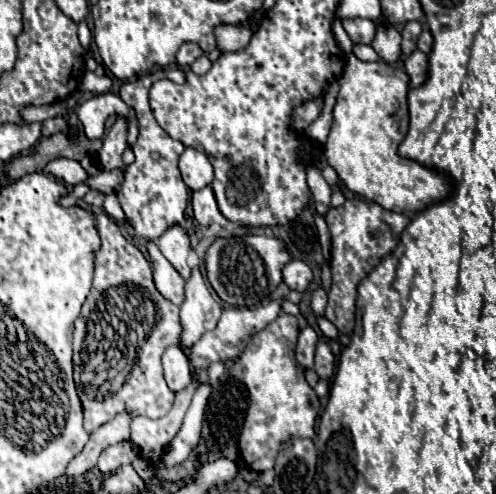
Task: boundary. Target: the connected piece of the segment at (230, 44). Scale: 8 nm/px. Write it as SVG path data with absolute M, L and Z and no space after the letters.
M216 25L214 35L216 35L216 45L222 53L240 51L248 45L248 41L252 37L252 29L238 27L238 25Z

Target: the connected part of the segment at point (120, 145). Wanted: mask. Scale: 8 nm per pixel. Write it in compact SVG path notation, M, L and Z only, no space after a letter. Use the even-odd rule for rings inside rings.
M116 117L114 125L102 139L102 147L96 151L96 161L102 171L120 169L126 171L122 161L122 153L128 149L128 121L124 117Z

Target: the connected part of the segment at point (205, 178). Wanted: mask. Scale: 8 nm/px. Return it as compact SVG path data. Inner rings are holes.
M186 149L180 155L180 165L178 167L180 167L180 173L182 173L184 183L192 191L198 191L198 189L210 185L212 179L214 179L210 157L206 153L202 153L202 151Z

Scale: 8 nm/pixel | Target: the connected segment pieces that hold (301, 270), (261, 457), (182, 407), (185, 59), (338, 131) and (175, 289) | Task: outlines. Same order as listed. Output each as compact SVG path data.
M292 259L292 261L284 267L284 283L286 283L290 289L304 291L310 281L312 281L312 271L310 271L310 267L308 267L304 261Z
M280 313L266 329L256 333L244 353L230 367L230 375L242 381L250 393L248 413L240 431L240 459L256 473L274 467L274 457L282 441L290 437L314 437L320 401L304 379L304 369L294 357L298 323L294 315Z
M192 371L192 381L188 385L188 389L182 389L180 393L176 393L174 407L164 417L156 419L156 421L148 419L148 417L132 419L130 441L140 449L138 451L140 457L144 461L148 461L152 467L156 467L160 463L172 437L176 437L176 433L180 431L184 413L186 413L196 389L198 389L198 379L196 379L196 373Z
M184 43L184 45L178 49L178 53L176 53L176 63L178 63L180 67L188 67L188 65L194 63L200 55L204 55L204 53L202 53L202 49L200 49L196 43Z
M348 55L344 73L338 77L338 85L340 85L340 91L334 103L334 111L332 111L334 121L330 127L328 141L324 145L324 155L330 167L334 167L334 171L338 173L340 181L346 185L346 189L370 201L376 201L384 209L390 209L396 213L402 213L402 211L416 213L448 197L452 187L444 175L430 171L428 167L422 167L416 161L402 159L398 155L398 145L406 137L406 131L408 131L408 101L406 101L408 75L402 69L392 67L386 61L366 63L366 61L360 61L356 55Z
M150 241L148 245L152 269L154 269L154 285L160 291L160 295L174 305L180 305L184 301L184 279L178 275L178 271L170 265L170 261L160 253L160 249Z

